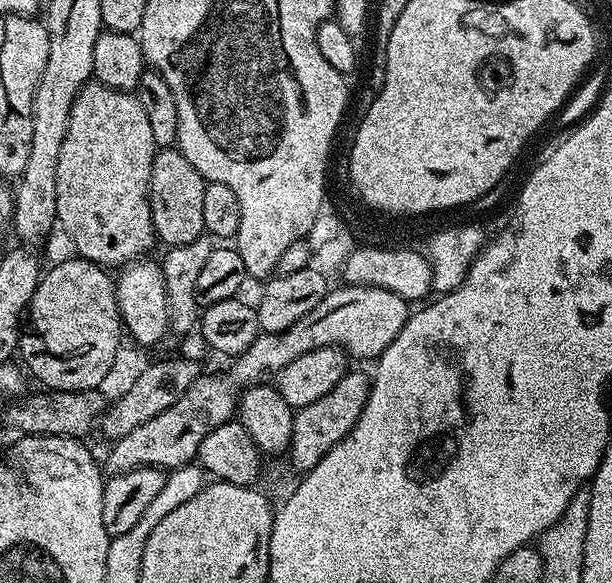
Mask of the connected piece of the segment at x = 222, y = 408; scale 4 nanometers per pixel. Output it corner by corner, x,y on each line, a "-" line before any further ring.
345,284
340,287
334,292
333,289
326,291
319,306
315,306
315,310
311,310
303,318
299,318
299,322
295,322
295,326
282,332
262,332
255,338
255,342
251,342
251,346
247,346
247,350
242,356
236,357
230,363
233,365
222,376
208,376
208,374
198,376
197,381
187,390
187,394
183,394
183,398
179,398
179,402
175,402
175,406
167,406
167,410
163,410
163,414
155,414
155,418
135,426
135,430
131,430
131,434
123,434
119,439
112,441
110,448
113,449
109,452
109,461
104,461
104,471
116,474
130,472
136,468
172,470
181,468
184,464
194,463
197,460
197,451
203,438
207,438
207,434
211,434
211,430
215,430
215,426
223,426
234,419
239,408
241,394
246,388
276,377
278,372
282,372
291,362
295,362
295,358
299,358
311,350
340,348
346,357
353,359
354,356
357,360
376,361
377,357
383,354
383,350
387,350
387,346
391,346
391,342
395,342
399,330
403,330
403,326
409,321
410,301
403,299
399,294
391,294
391,290
383,290
375,286

